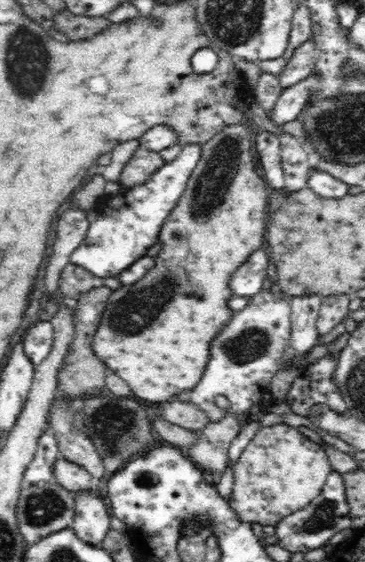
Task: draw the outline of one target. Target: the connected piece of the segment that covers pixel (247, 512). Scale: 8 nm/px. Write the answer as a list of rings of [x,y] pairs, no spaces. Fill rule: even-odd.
[[[285,423],[262,427],[233,464],[233,493],[229,503],[243,523],[276,526],[291,513],[310,505],[311,501],[321,494],[331,472],[330,458],[326,450],[301,434],[297,428]]]

